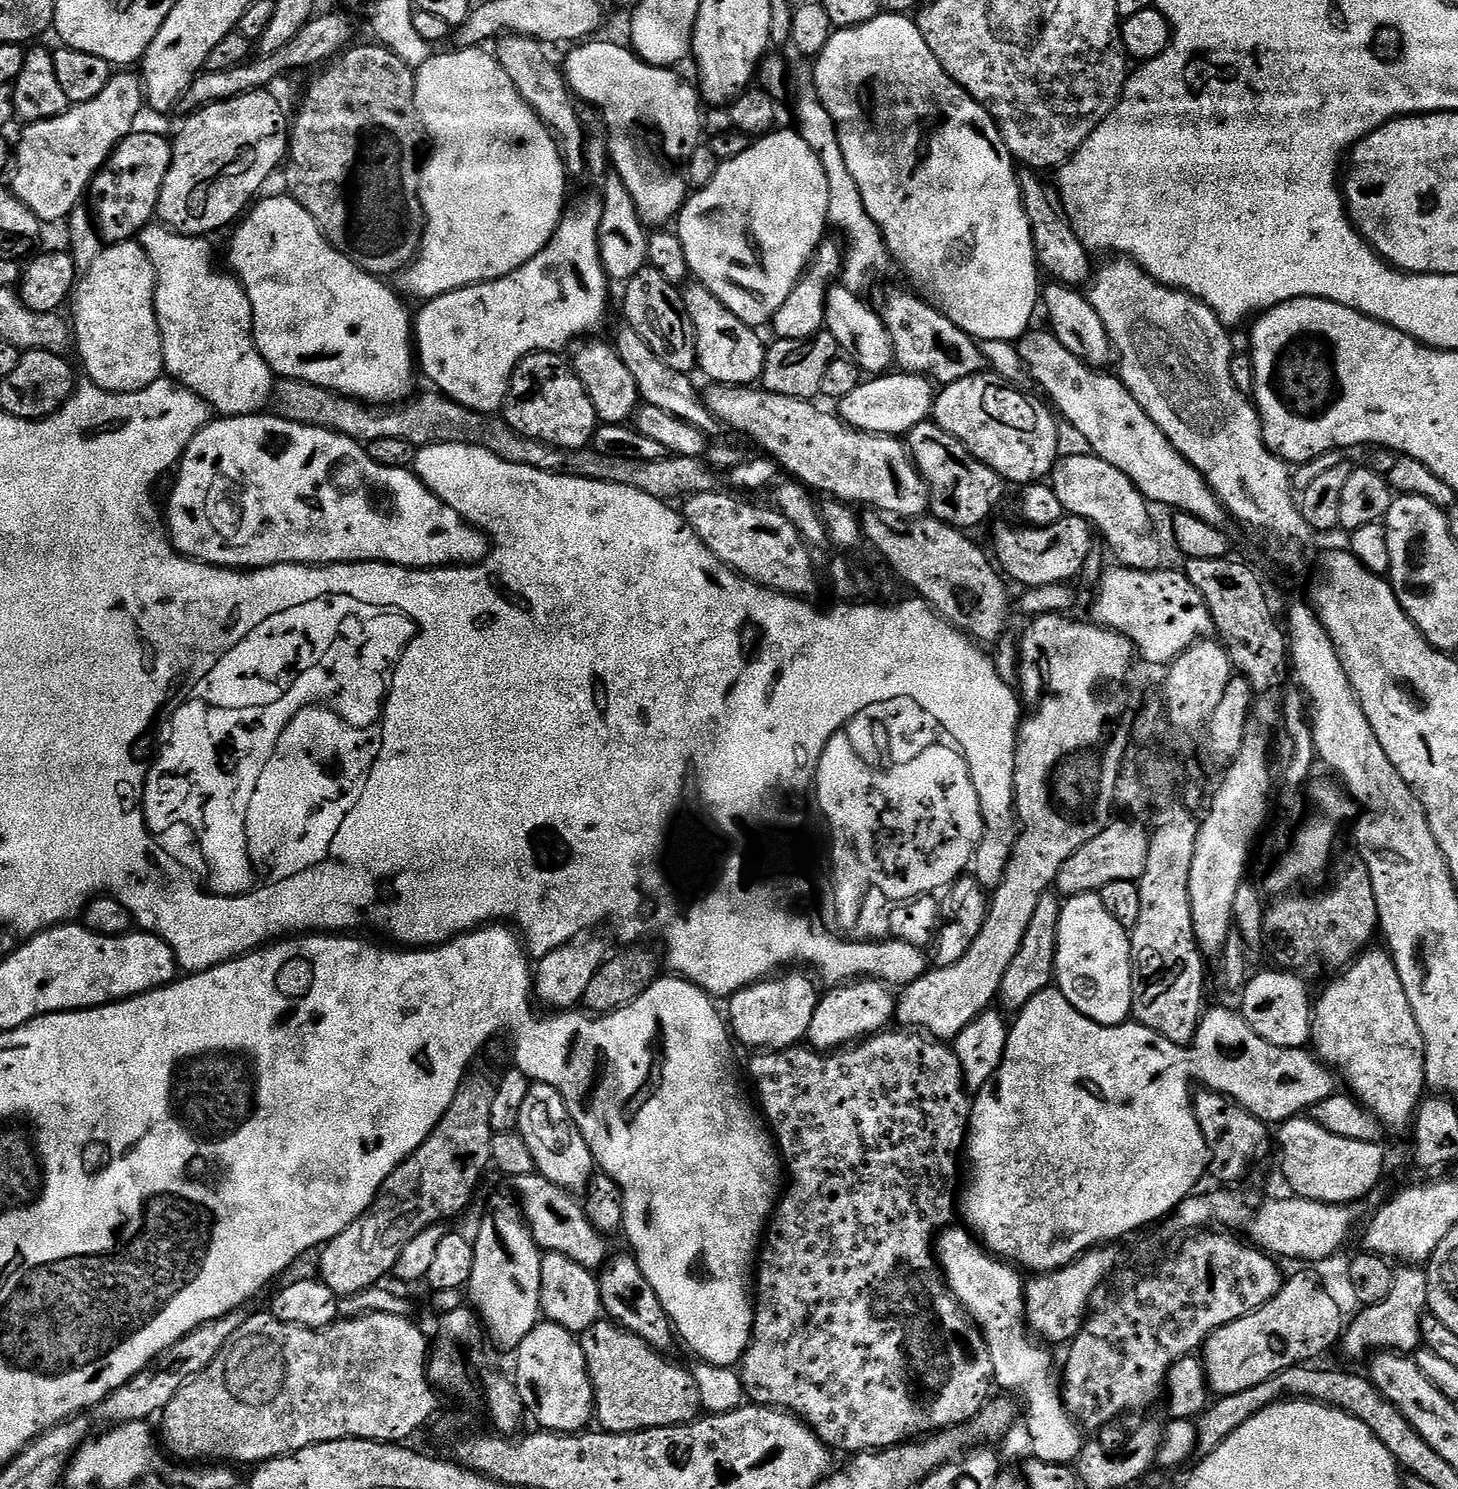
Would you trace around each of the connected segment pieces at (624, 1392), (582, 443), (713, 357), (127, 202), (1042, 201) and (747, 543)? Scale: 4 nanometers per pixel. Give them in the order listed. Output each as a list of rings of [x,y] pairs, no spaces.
[[[601,1318],[592,1328],[579,1333],[582,1354],[586,1354],[586,1366],[592,1379],[594,1394],[594,1420],[606,1432],[641,1432],[647,1428],[673,1428],[679,1424],[691,1424],[701,1415],[698,1382],[691,1371],[675,1364],[663,1352],[657,1352],[642,1338],[621,1328],[619,1324]]]
[[[532,352],[512,372],[502,415],[510,427],[526,438],[553,444],[555,448],[587,448],[596,435],[594,402],[563,355]]]
[[[699,282],[689,283],[683,289],[682,295],[696,335],[696,368],[704,371],[709,376],[707,379],[714,384],[755,385],[764,375],[764,353],[766,351],[765,341],[760,341],[760,336],[756,333],[759,331],[753,325],[742,322],[742,318],[735,316],[714,293]]]
[[[133,130],[116,147],[115,152],[108,157],[107,164],[97,172],[95,180],[90,185],[90,200],[92,196],[92,204],[90,203],[91,218],[101,240],[109,245],[131,241],[133,238],[139,237],[142,229],[148,224],[153,223],[158,198],[162,194],[162,182],[166,182],[166,174],[170,171],[173,141],[169,137],[167,140],[166,137],[159,136],[156,132],[140,131]]]
[[[1024,170],[1019,173],[1020,193],[1026,214],[1030,218],[1032,237],[1036,247],[1036,259],[1043,271],[1052,275],[1053,281],[1079,289],[1087,285],[1094,275],[1094,263],[1089,249],[1078,238],[1072,221],[1068,219],[1063,204],[1060,203],[1060,193],[1051,183],[1043,180],[1036,170]]]
[[[703,492],[683,501],[682,515],[694,534],[698,534],[708,549],[733,572],[753,580],[761,588],[773,588],[776,592],[797,598],[808,594],[804,592],[816,584],[816,576],[812,573],[814,561],[798,530],[794,530],[794,526],[775,507],[759,508],[728,492]]]

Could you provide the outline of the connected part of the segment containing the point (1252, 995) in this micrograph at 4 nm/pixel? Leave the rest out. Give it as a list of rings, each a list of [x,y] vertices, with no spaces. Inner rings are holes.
[[[1292,970],[1260,972],[1244,984],[1242,1015],[1248,1027],[1254,1029],[1266,1042],[1283,1048],[1304,1048],[1312,1039],[1313,1001],[1308,1001],[1308,984],[1295,976]]]

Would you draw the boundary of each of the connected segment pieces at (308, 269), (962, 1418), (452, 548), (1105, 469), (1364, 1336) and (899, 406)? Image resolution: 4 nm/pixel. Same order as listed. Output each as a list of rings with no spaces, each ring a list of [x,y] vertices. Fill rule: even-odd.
[[[287,194],[268,196],[264,201],[251,205],[250,211],[235,225],[236,233],[228,244],[228,264],[241,286],[246,290],[252,307],[252,337],[256,340],[256,349],[262,358],[272,368],[277,377],[286,380],[301,380],[310,382],[314,386],[328,388],[331,392],[340,392],[343,396],[350,396],[354,400],[363,400],[373,406],[391,406],[403,402],[413,395],[412,383],[418,380],[418,368],[414,363],[414,316],[402,301],[396,297],[392,288],[387,288],[385,281],[378,276],[371,276],[362,270],[346,254],[342,254],[322,234],[318,222],[310,218],[310,214],[301,204]]]
[[[885,1030],[874,1036],[869,1036],[851,1046],[845,1046],[834,1052],[817,1052],[811,1046],[797,1046],[795,1048],[782,1048],[779,1050],[760,1050],[748,1064],[748,1072],[756,1083],[755,1095],[758,1097],[758,1108],[762,1113],[773,1137],[774,1143],[786,1165],[786,1172],[792,1175],[792,1181],[787,1181],[782,1195],[770,1217],[770,1223],[766,1228],[766,1235],[762,1240],[762,1247],[758,1253],[758,1267],[754,1272],[754,1315],[752,1317],[752,1340],[748,1343],[748,1349],[744,1352],[744,1358],[738,1365],[740,1381],[744,1383],[744,1395],[753,1405],[765,1408],[779,1408],[799,1416],[813,1432],[816,1433],[822,1443],[828,1445],[829,1449],[841,1448],[847,1454],[863,1454],[873,1450],[894,1448],[898,1444],[911,1441],[913,1438],[923,1437],[925,1434],[935,1434],[946,1428],[954,1428],[969,1423],[983,1410],[993,1395],[994,1381],[996,1378],[996,1367],[990,1358],[990,1350],[986,1346],[983,1336],[973,1335],[972,1356],[968,1356],[968,1344],[964,1339],[968,1336],[970,1329],[970,1317],[956,1301],[955,1296],[948,1288],[944,1280],[944,1273],[941,1272],[939,1264],[936,1263],[934,1241],[937,1235],[953,1223],[952,1215],[958,1212],[958,1188],[956,1192],[956,1179],[962,1176],[962,1153],[966,1148],[968,1138],[968,1123],[972,1117],[972,1100],[969,1089],[964,1082],[964,1067],[958,1060],[958,1054],[951,1043],[935,1039],[919,1030],[900,1030],[904,1032],[892,1032]]]
[[[257,414],[254,416],[230,416],[216,418],[196,435],[188,447],[183,449],[178,460],[178,471],[175,473],[176,485],[168,496],[166,504],[166,527],[172,544],[183,556],[198,560],[201,564],[212,564],[215,568],[233,570],[255,570],[269,568],[275,564],[306,564],[323,566],[325,564],[366,564],[369,560],[378,560],[382,564],[396,564],[399,568],[442,568],[445,566],[467,566],[482,564],[490,551],[490,543],[483,531],[473,528],[446,502],[436,497],[435,491],[420,481],[415,471],[406,468],[387,468],[368,457],[368,449],[356,440],[346,438],[337,432],[314,426],[302,426],[284,420],[275,414]]]
[[[1093,453],[1084,456],[1068,456],[1057,459],[1050,473],[1052,489],[1062,503],[1067,515],[1075,519],[1087,520],[1100,533],[1101,539],[1109,551],[1121,565],[1132,570],[1157,570],[1161,567],[1162,548],[1154,532],[1148,501],[1140,491],[1130,482],[1130,478],[1123,474],[1116,466],[1112,466],[1104,459],[1098,458]]]
[[[1404,1266],[1399,1269],[1394,1278],[1394,1290],[1382,1302],[1370,1304],[1359,1309],[1356,1317],[1351,1317],[1346,1331],[1342,1337],[1342,1349],[1352,1360],[1360,1360],[1364,1355],[1381,1352],[1394,1352],[1397,1354],[1412,1354],[1421,1347],[1420,1327],[1428,1312],[1428,1273],[1420,1266]]]
[[[896,370],[861,382],[858,390],[839,400],[838,415],[848,427],[857,428],[860,432],[900,438],[931,417],[933,403],[933,381],[927,376],[913,376],[910,372]]]

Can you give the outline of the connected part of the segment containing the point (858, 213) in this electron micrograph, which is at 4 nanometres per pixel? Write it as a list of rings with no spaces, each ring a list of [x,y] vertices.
[[[808,86],[808,89],[801,94],[800,101],[796,104],[796,124],[798,134],[806,142],[806,146],[810,146],[814,154],[818,154],[822,170],[826,170],[826,182],[830,186],[828,222],[833,229],[836,227],[844,235],[843,243],[846,245],[846,251],[842,256],[843,287],[857,294],[864,294],[864,291],[875,282],[876,276],[882,275],[887,270],[888,264],[890,265],[890,253],[884,242],[884,233],[872,221],[870,214],[866,214],[866,202],[862,202],[862,190],[858,190],[858,182],[854,182],[854,174],[850,174],[850,166],[846,166],[834,118],[830,118],[815,87]]]

